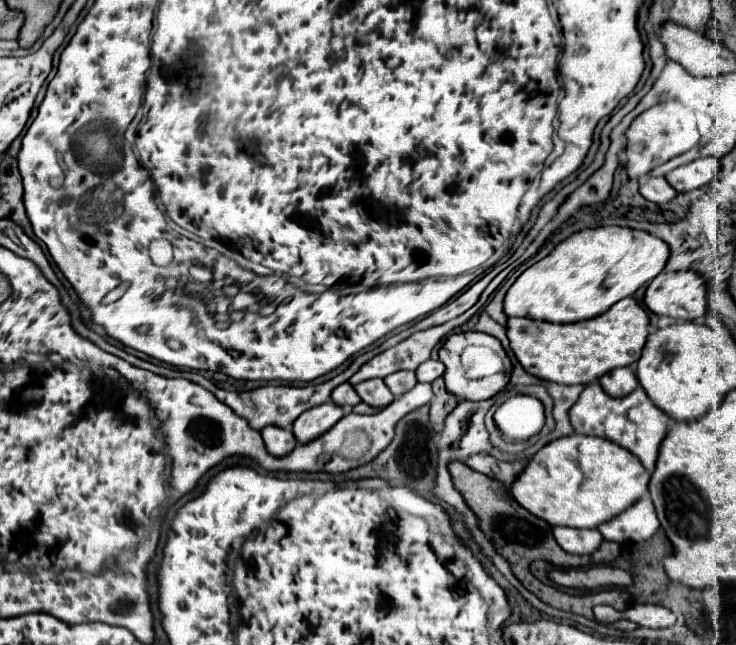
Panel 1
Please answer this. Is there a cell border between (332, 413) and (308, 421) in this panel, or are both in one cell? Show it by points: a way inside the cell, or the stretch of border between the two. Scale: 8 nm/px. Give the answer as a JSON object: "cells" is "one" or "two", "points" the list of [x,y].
{"cells":"one","points":[[324,409]]}

